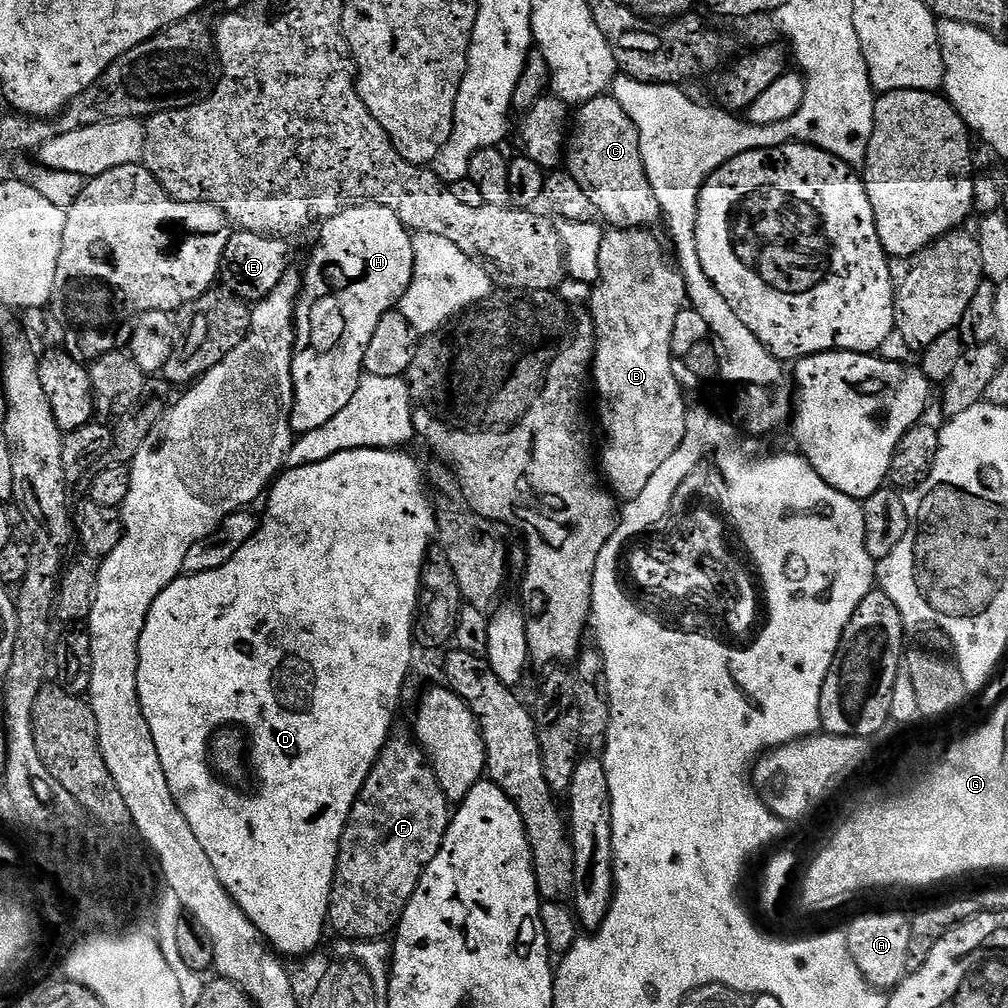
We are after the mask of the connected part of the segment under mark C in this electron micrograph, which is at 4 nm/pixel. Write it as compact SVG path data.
M603 94L579 105L570 124L564 166L609 227L637 228L647 215L659 217L652 184L646 178L642 162L637 127L615 96Z

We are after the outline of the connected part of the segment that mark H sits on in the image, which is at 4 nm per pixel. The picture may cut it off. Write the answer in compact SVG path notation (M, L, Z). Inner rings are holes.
M357 202L340 209L337 216L323 221L320 241L308 260L308 269L302 272L302 287L296 302L296 341L292 350L293 402L290 413L293 433L303 434L318 430L344 409L346 402L354 398L360 377L364 372L363 356L370 345L375 327L383 316L393 311L400 303L400 297L411 284L415 270L413 233L386 206L371 202ZM324 276L332 280L333 296L324 296Z

